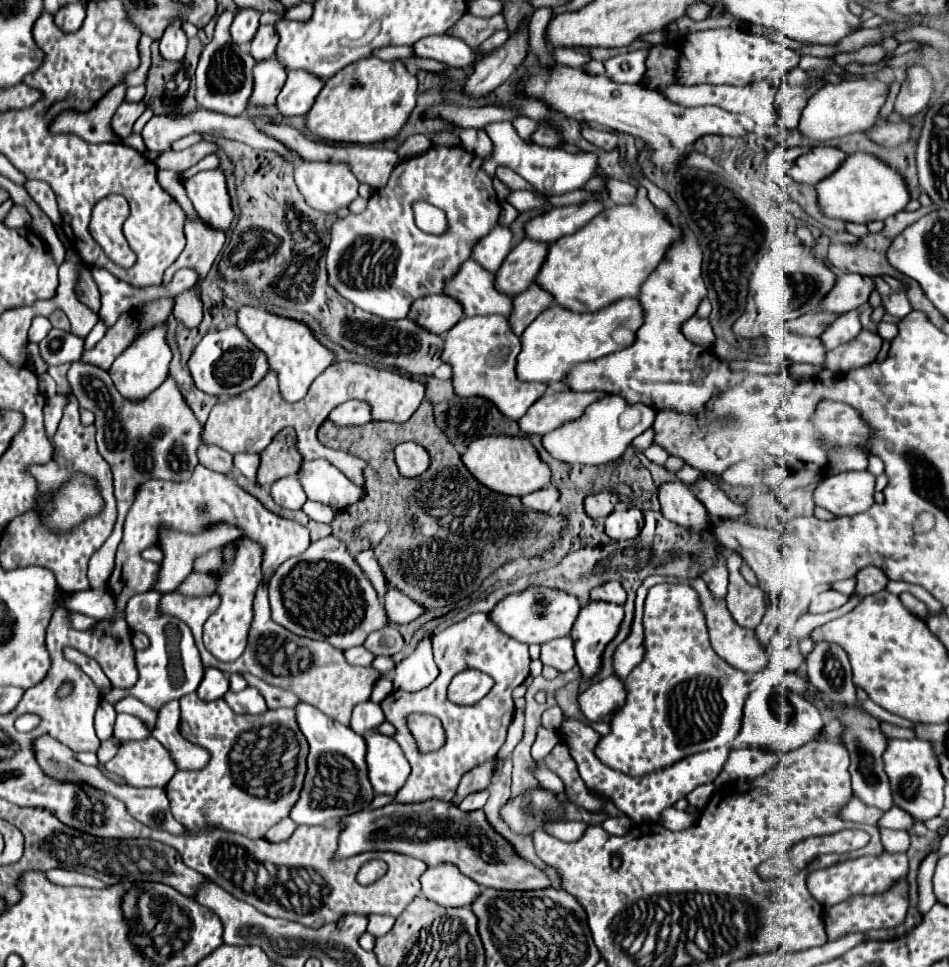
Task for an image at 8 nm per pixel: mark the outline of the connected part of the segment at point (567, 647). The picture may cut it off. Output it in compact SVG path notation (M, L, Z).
M558 637L558 639L554 639L554 641L546 641L546 643L542 645L540 661L542 661L544 665L556 667L560 673L572 669L574 663L576 663L576 659L574 659L574 649L572 649L572 639L570 639L570 637Z

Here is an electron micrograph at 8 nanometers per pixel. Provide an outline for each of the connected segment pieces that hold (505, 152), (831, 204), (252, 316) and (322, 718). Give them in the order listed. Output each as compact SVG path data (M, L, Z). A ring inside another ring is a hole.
M508 121L502 123L490 123L486 125L486 133L492 139L492 155L482 159L482 169L486 173L494 175L494 169L498 167L510 167L514 169L522 179L526 179L536 191L546 193L546 195L562 195L574 189L582 189L592 177L598 173L598 155L592 151L578 151L578 153L568 153L568 151L556 151L548 149L544 145L536 143L526 143ZM546 185L546 187L542 187ZM544 189L544 191L542 191Z
M868 153L848 155L834 171L834 175L822 179L816 185L816 195L818 207L824 217L840 219L846 223L870 223L878 219L884 221L886 217L902 211L910 201L904 179L894 169Z
M242 307L238 311L238 329L248 337L248 341L252 341L252 345L266 353L270 371L278 377L280 395L288 403L300 401L308 393L312 381L334 361L334 355L314 339L312 331L304 323L270 315L256 307Z
M300 701L296 707L296 721L310 745L308 771L304 777L300 799L290 811L290 819L296 825L326 825L344 815L366 809L374 797L374 791L366 775L366 743L364 737L350 727L326 717L318 707Z

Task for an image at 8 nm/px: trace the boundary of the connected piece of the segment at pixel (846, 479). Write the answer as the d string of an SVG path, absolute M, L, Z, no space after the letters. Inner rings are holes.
M844 471L824 477L814 491L814 501L838 517L864 513L874 503L874 483L876 477L868 471Z

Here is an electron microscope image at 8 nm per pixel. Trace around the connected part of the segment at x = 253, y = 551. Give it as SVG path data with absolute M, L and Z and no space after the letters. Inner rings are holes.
M240 537L234 543L236 543L238 553L236 553L236 559L232 565L222 567L220 549L214 549L214 551L210 551L210 553L206 553L194 561L196 571L206 571L206 573L220 571L222 573L222 579L218 585L218 595L222 597L222 603L216 609L216 613L210 615L208 621L204 623L204 645L220 661L234 661L242 655L242 651L246 647L250 621L252 621L252 599L254 599L256 587L262 579L262 573L260 573L262 549L260 549L260 545L246 539L246 537Z

